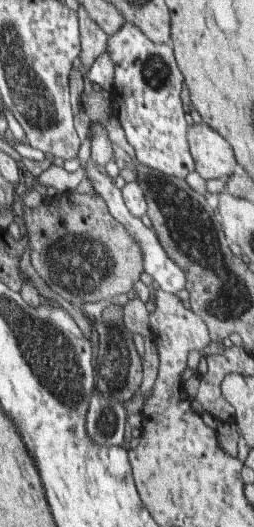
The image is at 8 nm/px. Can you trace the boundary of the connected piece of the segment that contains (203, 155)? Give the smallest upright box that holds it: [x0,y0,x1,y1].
[187,123,238,181]

